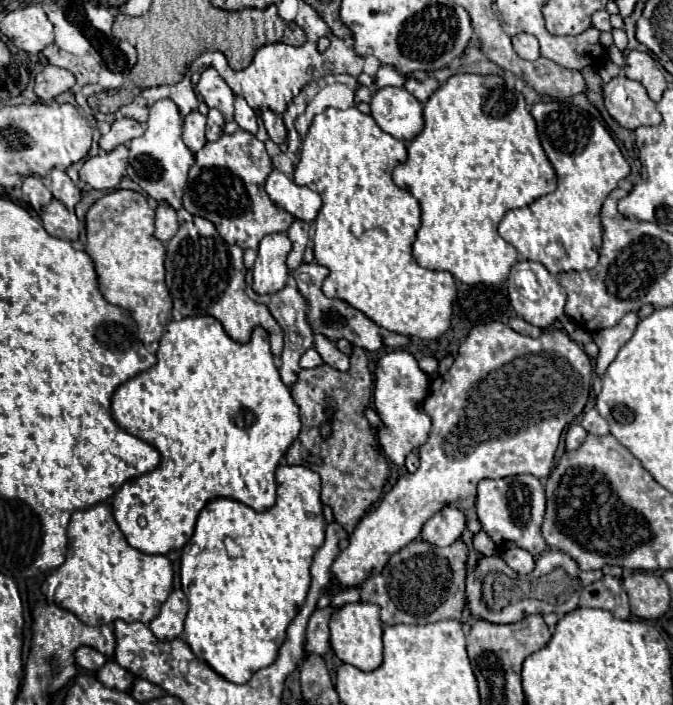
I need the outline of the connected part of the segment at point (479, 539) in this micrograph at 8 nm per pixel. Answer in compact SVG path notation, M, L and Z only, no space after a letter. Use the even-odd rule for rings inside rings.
M481 530L479 534L475 534L473 546L475 546L475 550L479 550L483 556L493 556L493 554L495 554L495 544L493 544L493 540L491 540L483 530Z

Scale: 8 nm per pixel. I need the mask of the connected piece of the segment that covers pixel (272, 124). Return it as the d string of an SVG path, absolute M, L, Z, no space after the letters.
M263 110L261 118L263 118L263 124L265 124L267 132L269 132L269 138L275 144L283 144L287 140L287 128L283 124L283 118L273 110Z

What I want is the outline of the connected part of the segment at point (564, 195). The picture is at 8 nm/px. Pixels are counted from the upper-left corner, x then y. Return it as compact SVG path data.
M551 100L535 104L531 116L537 122L541 146L557 174L557 190L527 208L509 210L499 224L499 234L517 248L521 258L541 262L551 274L591 270L597 264L603 236L601 206L619 180L629 176L631 168L607 128L583 108Z

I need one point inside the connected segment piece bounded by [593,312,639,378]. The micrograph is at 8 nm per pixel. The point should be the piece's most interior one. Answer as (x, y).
(609, 340)

